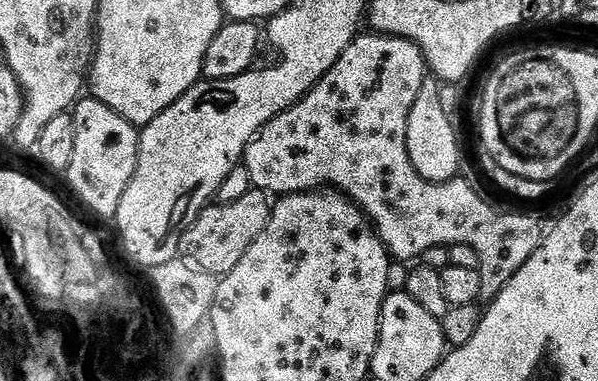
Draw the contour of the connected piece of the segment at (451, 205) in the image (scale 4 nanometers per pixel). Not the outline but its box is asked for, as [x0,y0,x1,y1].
[241,31,545,299]

